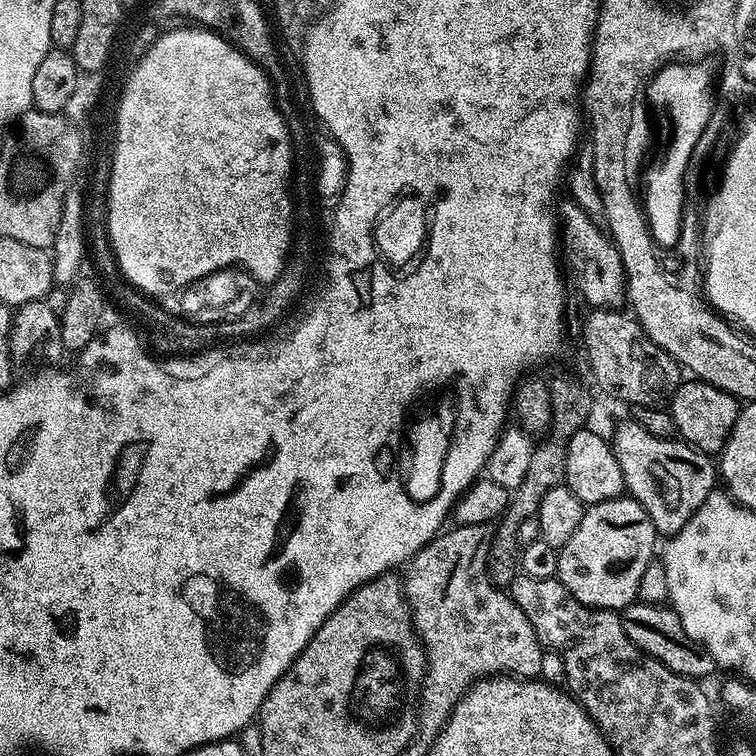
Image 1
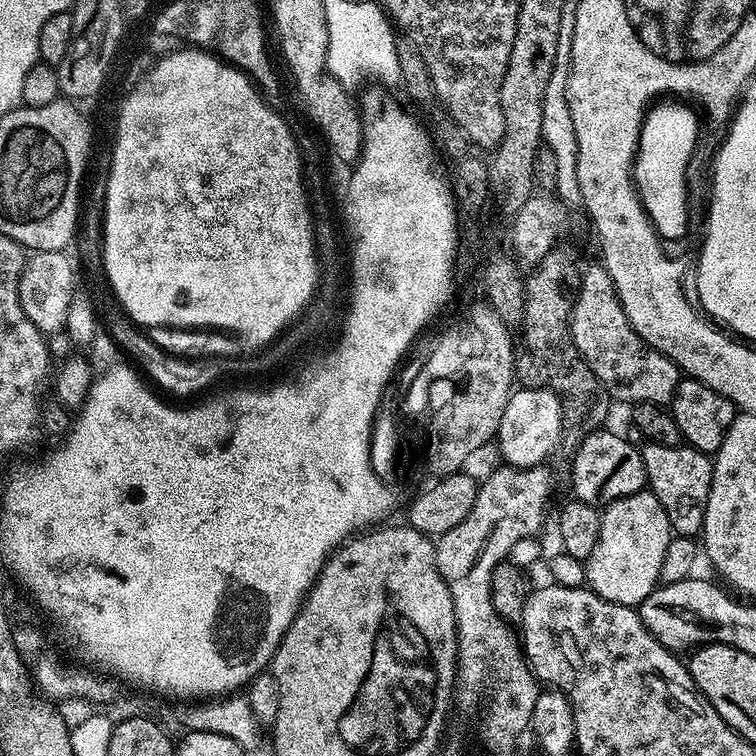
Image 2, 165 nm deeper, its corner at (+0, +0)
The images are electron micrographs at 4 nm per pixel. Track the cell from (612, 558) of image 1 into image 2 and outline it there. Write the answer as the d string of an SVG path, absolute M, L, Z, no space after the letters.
M641 490L630 494L626 498L618 498L614 503L607 505L600 513L600 534L598 546L588 556L582 568L582 576L587 587L594 594L606 598L606 602L639 606L651 592L661 583L660 571L663 558L674 533L670 526L670 518L658 502L658 498L650 490Z

